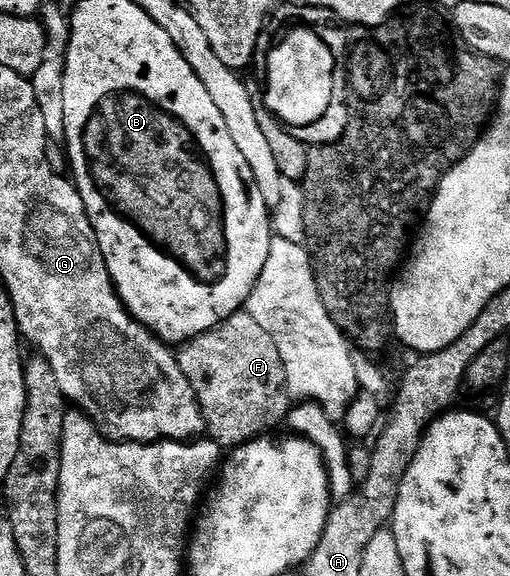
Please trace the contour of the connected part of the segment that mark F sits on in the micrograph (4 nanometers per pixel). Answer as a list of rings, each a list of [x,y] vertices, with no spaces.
[[[245,310],[234,312],[229,319],[221,322],[213,330],[209,330],[205,334],[195,336],[186,344],[182,345],[177,352],[179,365],[181,366],[181,374],[185,374],[185,378],[189,378],[189,386],[193,386],[195,397],[199,403],[199,409],[203,415],[205,432],[210,439],[214,440],[223,450],[234,450],[241,444],[247,444],[250,440],[257,440],[261,436],[268,435],[278,424],[282,425],[286,421],[289,409],[292,407],[293,401],[287,394],[287,371],[281,362],[281,350],[277,350],[277,342],[273,342],[273,338],[269,338],[269,334],[265,334],[265,329],[254,320]]]

